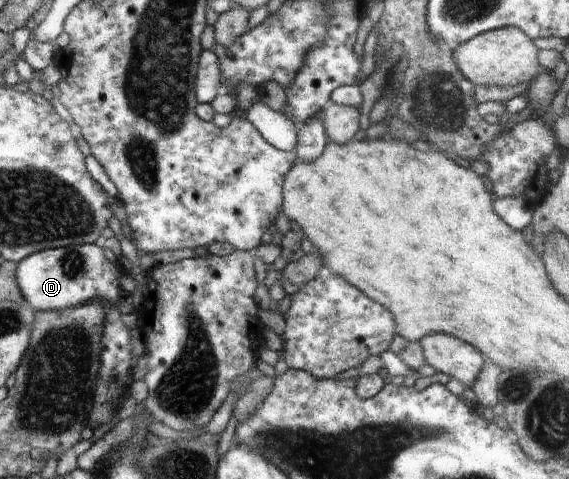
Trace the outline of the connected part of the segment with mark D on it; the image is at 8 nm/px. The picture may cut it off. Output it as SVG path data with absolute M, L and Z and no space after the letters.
M85 243L54 249L43 249L17 263L17 281L24 300L37 312L63 310L103 300L102 305L116 304L119 298L113 264L105 258L96 243Z

